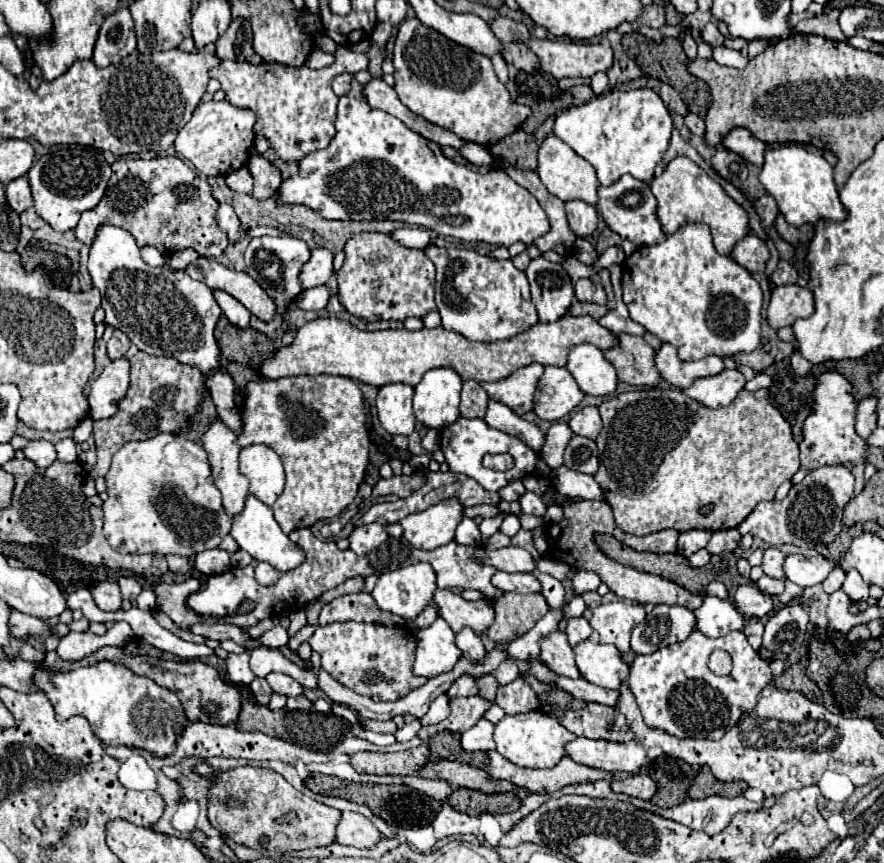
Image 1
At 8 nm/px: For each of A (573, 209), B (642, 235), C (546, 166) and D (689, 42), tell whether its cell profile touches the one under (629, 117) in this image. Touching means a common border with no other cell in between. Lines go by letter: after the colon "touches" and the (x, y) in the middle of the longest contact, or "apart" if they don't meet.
A: apart
B: touches (622, 176)
C: touches (579, 155)
D: apart

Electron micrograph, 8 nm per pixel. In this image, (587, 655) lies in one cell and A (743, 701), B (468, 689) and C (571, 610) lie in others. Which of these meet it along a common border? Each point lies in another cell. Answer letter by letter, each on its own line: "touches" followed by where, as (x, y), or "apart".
A: touches (629, 673)
B: apart
C: apart

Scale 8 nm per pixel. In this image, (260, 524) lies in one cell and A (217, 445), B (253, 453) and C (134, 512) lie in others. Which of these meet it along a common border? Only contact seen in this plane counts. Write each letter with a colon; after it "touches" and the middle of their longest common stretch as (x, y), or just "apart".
A: touches (243, 507)
B: touches (259, 499)
C: touches (231, 525)

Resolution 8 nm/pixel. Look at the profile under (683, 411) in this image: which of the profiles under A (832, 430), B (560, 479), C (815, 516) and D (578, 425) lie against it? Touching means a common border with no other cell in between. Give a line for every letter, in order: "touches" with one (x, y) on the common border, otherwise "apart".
A: touches (798, 456)
B: touches (600, 486)
C: touches (752, 510)
D: touches (602, 423)

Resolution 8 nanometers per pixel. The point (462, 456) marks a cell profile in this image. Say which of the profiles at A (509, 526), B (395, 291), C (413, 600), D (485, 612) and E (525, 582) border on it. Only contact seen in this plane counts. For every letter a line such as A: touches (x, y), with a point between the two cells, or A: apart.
A: apart
B: apart
C: apart
D: apart
E: apart

